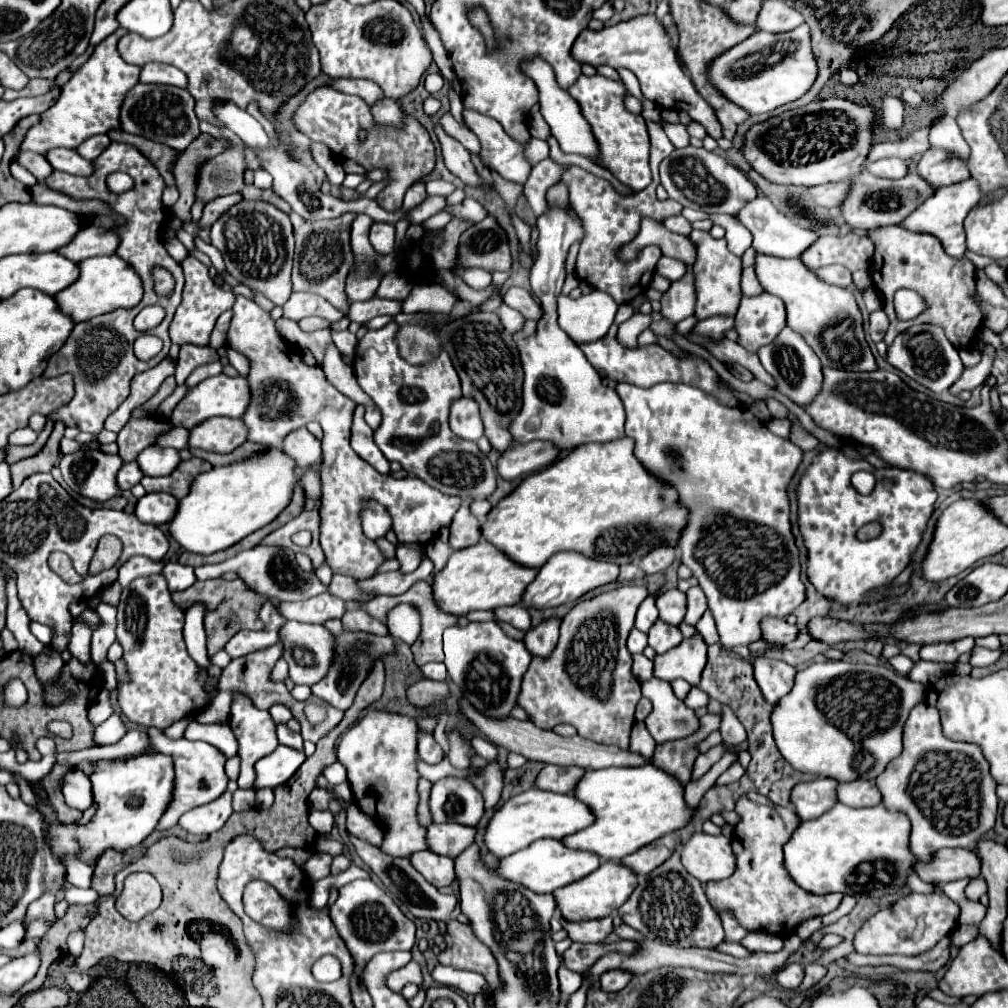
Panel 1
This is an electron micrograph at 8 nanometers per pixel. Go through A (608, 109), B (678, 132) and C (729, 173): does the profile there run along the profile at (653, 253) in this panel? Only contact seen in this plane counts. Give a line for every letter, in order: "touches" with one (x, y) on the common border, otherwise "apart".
A: touches (648, 160)
B: touches (667, 137)
C: touches (661, 162)

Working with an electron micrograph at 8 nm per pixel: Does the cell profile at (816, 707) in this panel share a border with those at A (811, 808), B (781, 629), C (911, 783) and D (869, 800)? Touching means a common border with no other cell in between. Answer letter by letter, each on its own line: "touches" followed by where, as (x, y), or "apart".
A: touches (829, 778)
B: apart
C: touches (902, 740)
D: touches (858, 779)

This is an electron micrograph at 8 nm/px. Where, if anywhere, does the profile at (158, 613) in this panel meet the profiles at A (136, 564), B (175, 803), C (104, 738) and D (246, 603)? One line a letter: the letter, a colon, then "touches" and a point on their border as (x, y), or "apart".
A: touches (138, 578)
B: touches (155, 727)
C: touches (121, 715)
D: touches (175, 603)

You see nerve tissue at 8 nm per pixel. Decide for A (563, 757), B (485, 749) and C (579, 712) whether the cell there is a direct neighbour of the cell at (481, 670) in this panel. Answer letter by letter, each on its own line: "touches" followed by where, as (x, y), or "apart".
A: touches (481, 713)
B: apart
C: touches (522, 679)

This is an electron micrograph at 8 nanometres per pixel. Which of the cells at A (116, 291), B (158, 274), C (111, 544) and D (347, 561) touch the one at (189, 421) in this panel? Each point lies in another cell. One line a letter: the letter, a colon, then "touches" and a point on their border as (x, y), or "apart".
A: apart
B: apart
C: apart
D: touches (249, 397)

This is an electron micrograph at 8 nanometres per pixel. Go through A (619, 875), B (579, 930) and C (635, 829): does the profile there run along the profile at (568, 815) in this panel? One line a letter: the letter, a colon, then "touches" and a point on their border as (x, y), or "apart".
A: apart
B: apart
C: touches (588, 809)

